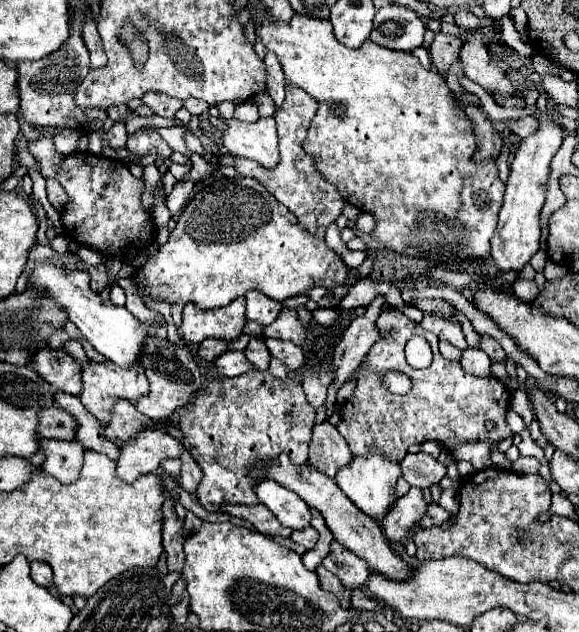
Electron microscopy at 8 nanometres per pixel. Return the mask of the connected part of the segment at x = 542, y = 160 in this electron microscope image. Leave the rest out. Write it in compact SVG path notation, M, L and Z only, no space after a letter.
M547 116L539 118L539 128L535 134L521 140L515 160L511 162L511 172L505 184L505 200L499 212L499 224L491 238L491 258L495 266L503 272L515 270L521 272L525 264L533 258L539 250L539 214L545 204L545 186L549 176L549 162L555 156L563 142L563 130L557 126L555 120L547 120Z

